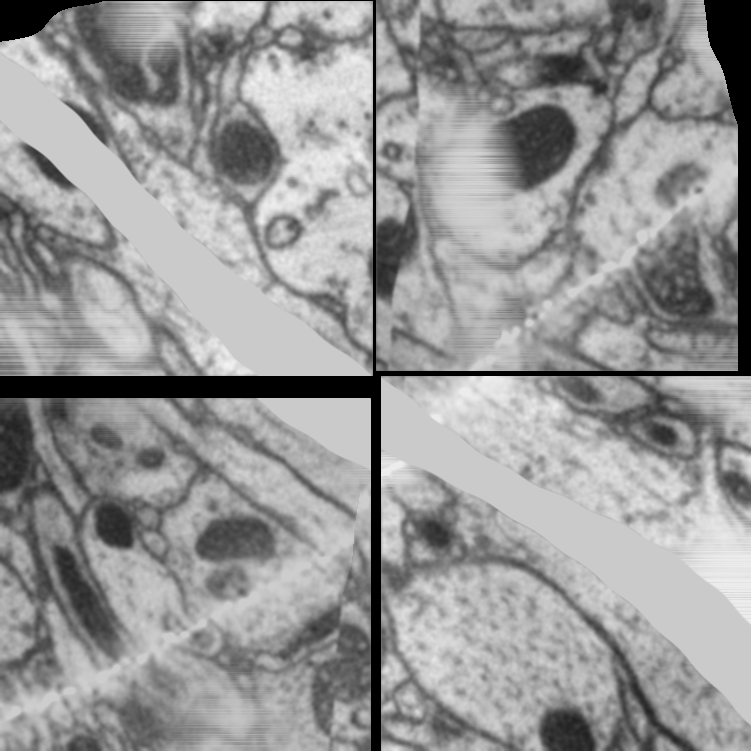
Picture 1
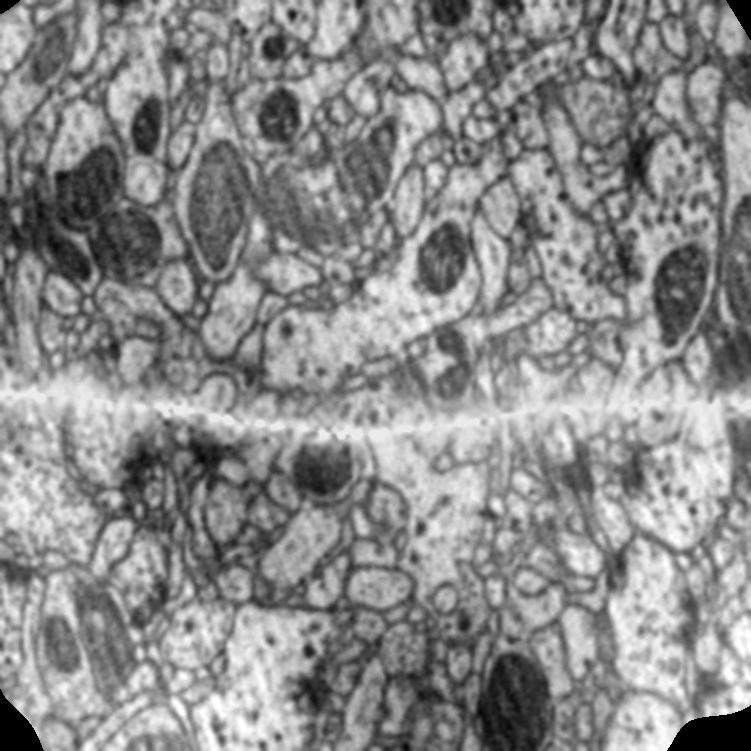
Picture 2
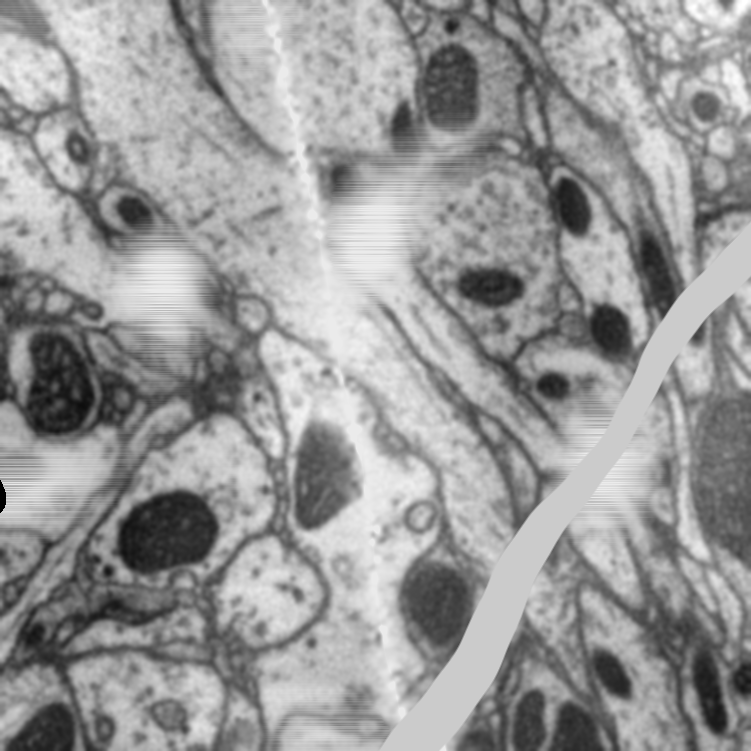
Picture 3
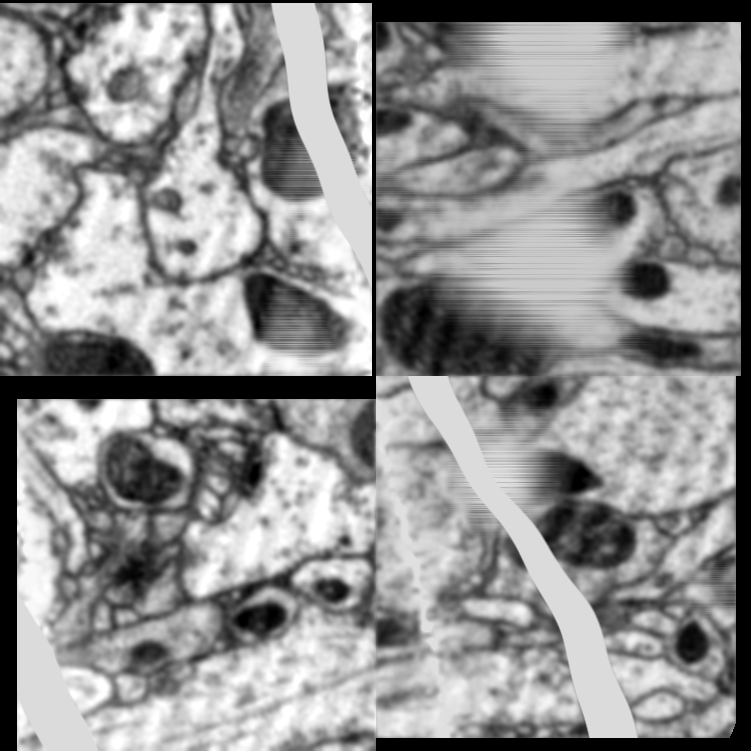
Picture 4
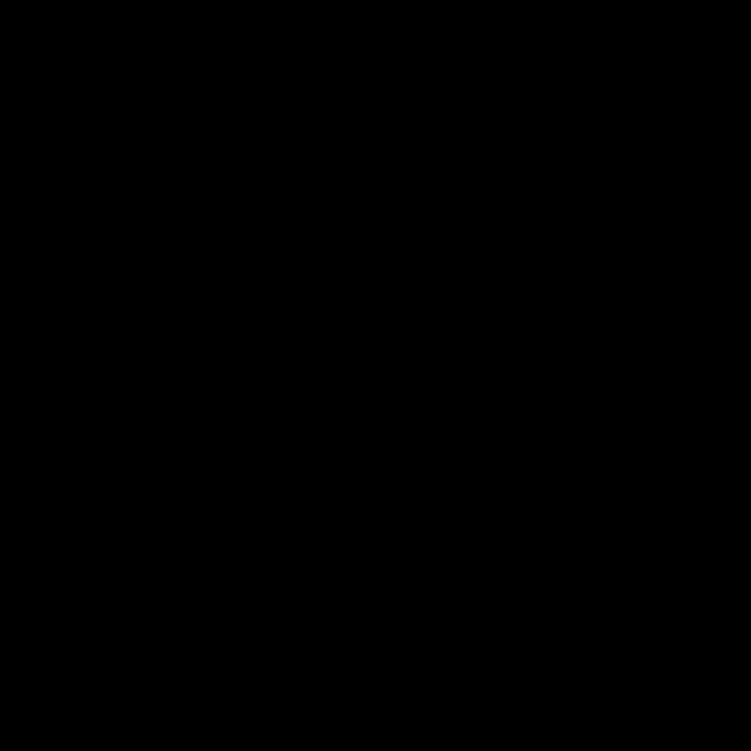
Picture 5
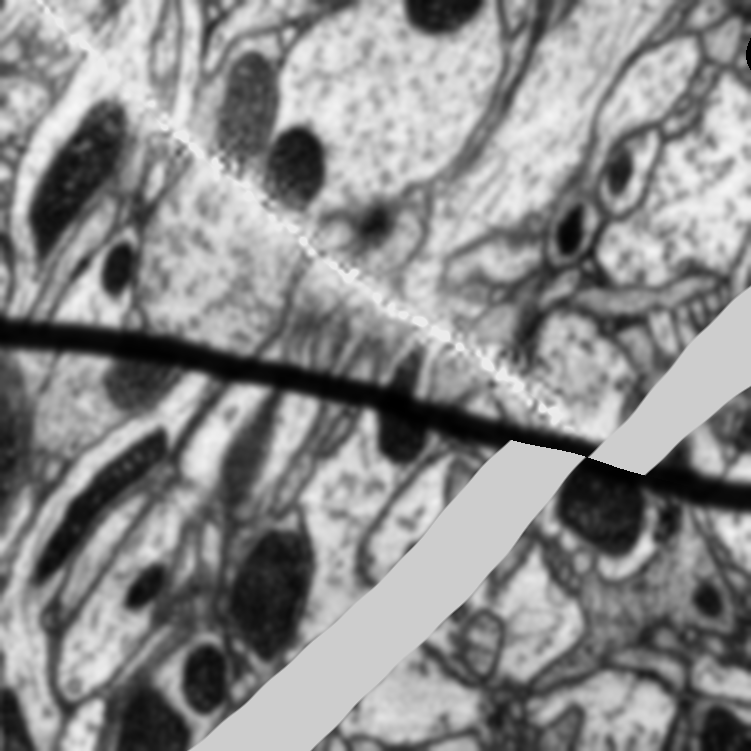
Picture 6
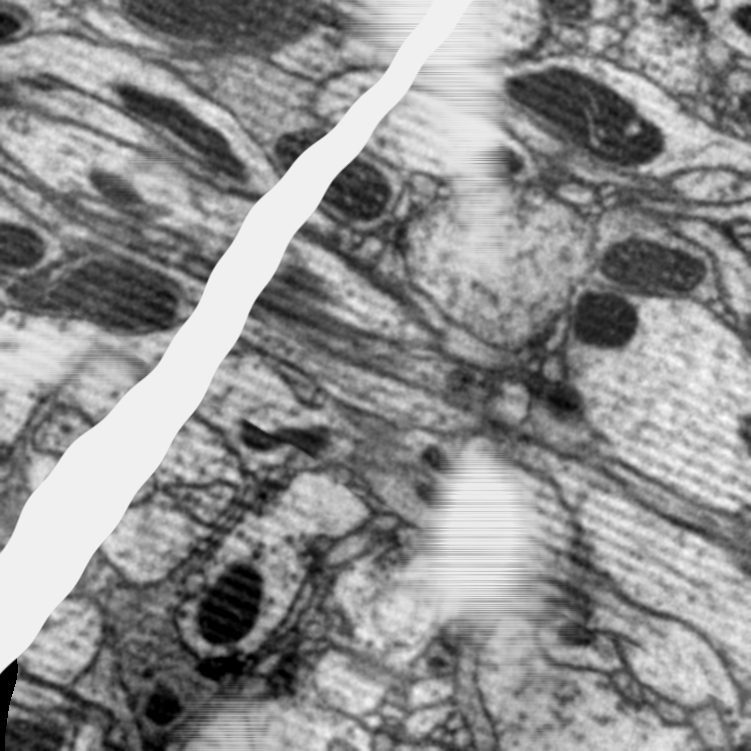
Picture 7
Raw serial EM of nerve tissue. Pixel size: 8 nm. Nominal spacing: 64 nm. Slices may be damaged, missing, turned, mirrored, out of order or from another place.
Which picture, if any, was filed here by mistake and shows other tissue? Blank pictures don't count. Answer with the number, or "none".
2

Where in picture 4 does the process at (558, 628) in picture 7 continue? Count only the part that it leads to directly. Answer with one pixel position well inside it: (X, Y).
(338, 584)

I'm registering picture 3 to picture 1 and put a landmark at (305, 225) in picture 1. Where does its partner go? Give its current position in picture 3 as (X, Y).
(396, 518)

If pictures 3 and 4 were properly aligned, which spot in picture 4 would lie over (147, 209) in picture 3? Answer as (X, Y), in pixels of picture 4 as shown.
(266, 627)

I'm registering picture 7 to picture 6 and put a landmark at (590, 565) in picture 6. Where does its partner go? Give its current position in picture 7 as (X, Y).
(190, 592)

